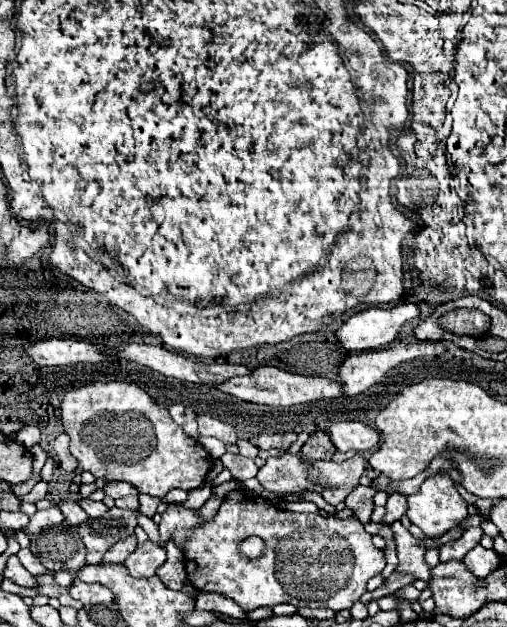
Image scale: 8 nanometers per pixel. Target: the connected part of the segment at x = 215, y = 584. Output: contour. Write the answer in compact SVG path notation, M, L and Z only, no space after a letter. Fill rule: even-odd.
M242 489L232 491L224 497L218 513L210 521L200 521L192 509L184 509L180 505L168 505L162 513L160 521L160 547L166 545L168 539L174 539L178 547L182 545L186 555L186 571L190 583L200 591L214 591L234 599L244 611L252 611L258 607L274 607L276 603L292 603L294 607L326 607L332 611L350 609L354 601L366 591L366 583L370 577L378 575L384 565L384 551L374 547L372 535L366 533L364 525L356 517L338 519L310 513L292 513L284 509L276 509L260 495ZM248 535L258 535L266 541L266 549L262 557L248 561L244 559L236 543Z

